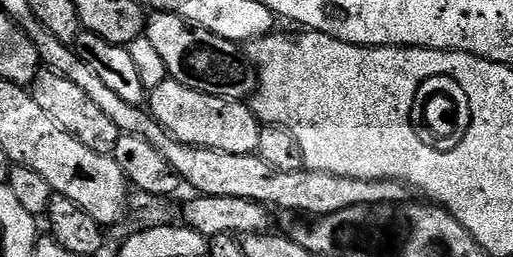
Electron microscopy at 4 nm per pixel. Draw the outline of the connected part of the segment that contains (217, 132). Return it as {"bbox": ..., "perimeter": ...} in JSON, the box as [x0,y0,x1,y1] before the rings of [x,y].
{"bbox":[148,78,260,154],"perimeter":[[[168,78],[160,82],[160,86],[149,89],[148,111],[182,144],[211,148],[228,154],[258,151],[260,121],[249,103],[225,100]]]}

